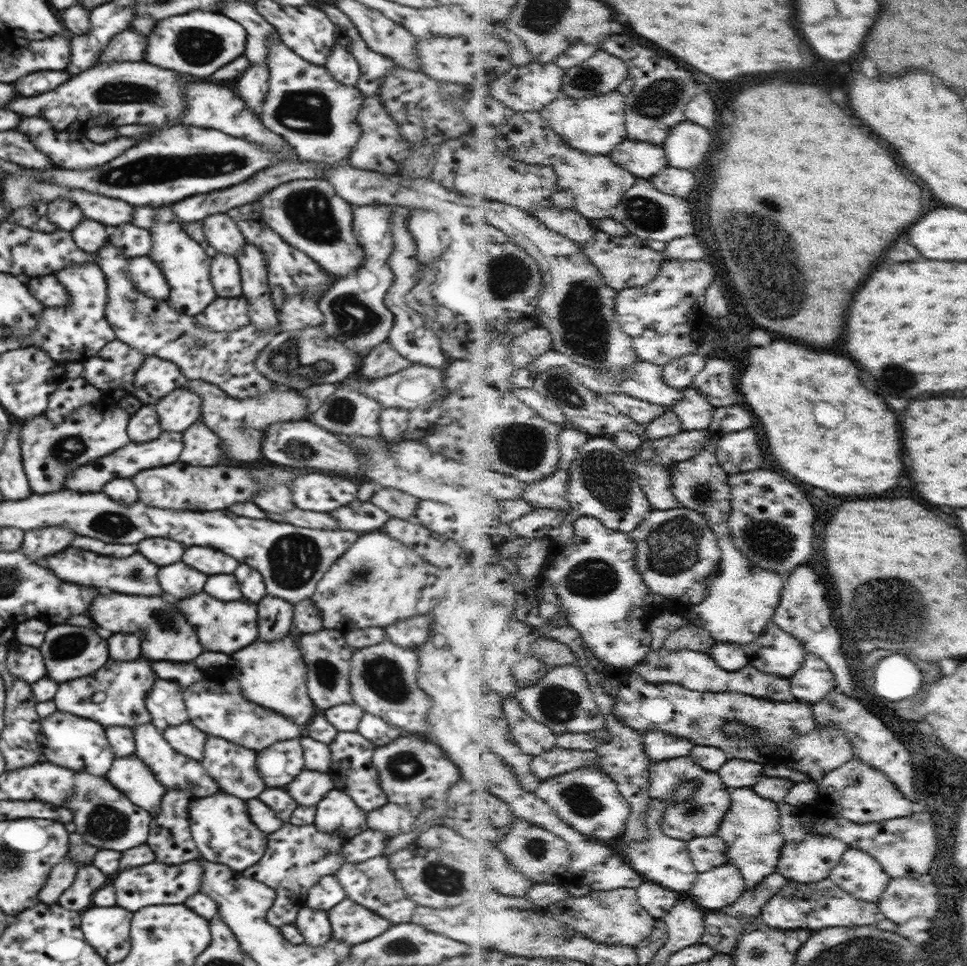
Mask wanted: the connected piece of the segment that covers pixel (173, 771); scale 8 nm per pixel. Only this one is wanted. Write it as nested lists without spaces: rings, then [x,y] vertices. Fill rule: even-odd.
[[[142,723],[132,729],[135,738],[135,755],[150,767],[167,791],[174,788],[190,790],[194,798],[210,796],[221,791],[218,784],[204,771],[202,763],[176,752],[162,737],[162,732],[152,723]]]

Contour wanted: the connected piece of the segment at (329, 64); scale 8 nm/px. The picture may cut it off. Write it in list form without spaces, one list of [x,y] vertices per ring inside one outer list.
[[[335,44],[330,49],[330,55],[324,66],[334,80],[345,85],[356,86],[360,78],[359,64],[354,55],[350,54],[350,51],[342,45]]]

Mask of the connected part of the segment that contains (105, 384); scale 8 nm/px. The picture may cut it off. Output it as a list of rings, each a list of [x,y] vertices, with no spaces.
[[[114,339],[102,347],[96,356],[83,363],[83,377],[102,392],[112,392],[119,388],[131,394],[134,374],[144,360],[146,355],[142,352]]]

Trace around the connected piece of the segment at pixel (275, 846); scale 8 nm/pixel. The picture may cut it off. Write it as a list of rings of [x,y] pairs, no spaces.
[[[285,823],[276,832],[267,835],[267,846],[256,864],[243,870],[242,876],[269,886],[275,892],[275,900],[267,912],[267,922],[274,927],[294,924],[298,911],[305,906],[306,896],[320,877],[334,875],[346,863],[340,855],[349,839],[338,832],[320,831],[314,823],[294,825]]]

